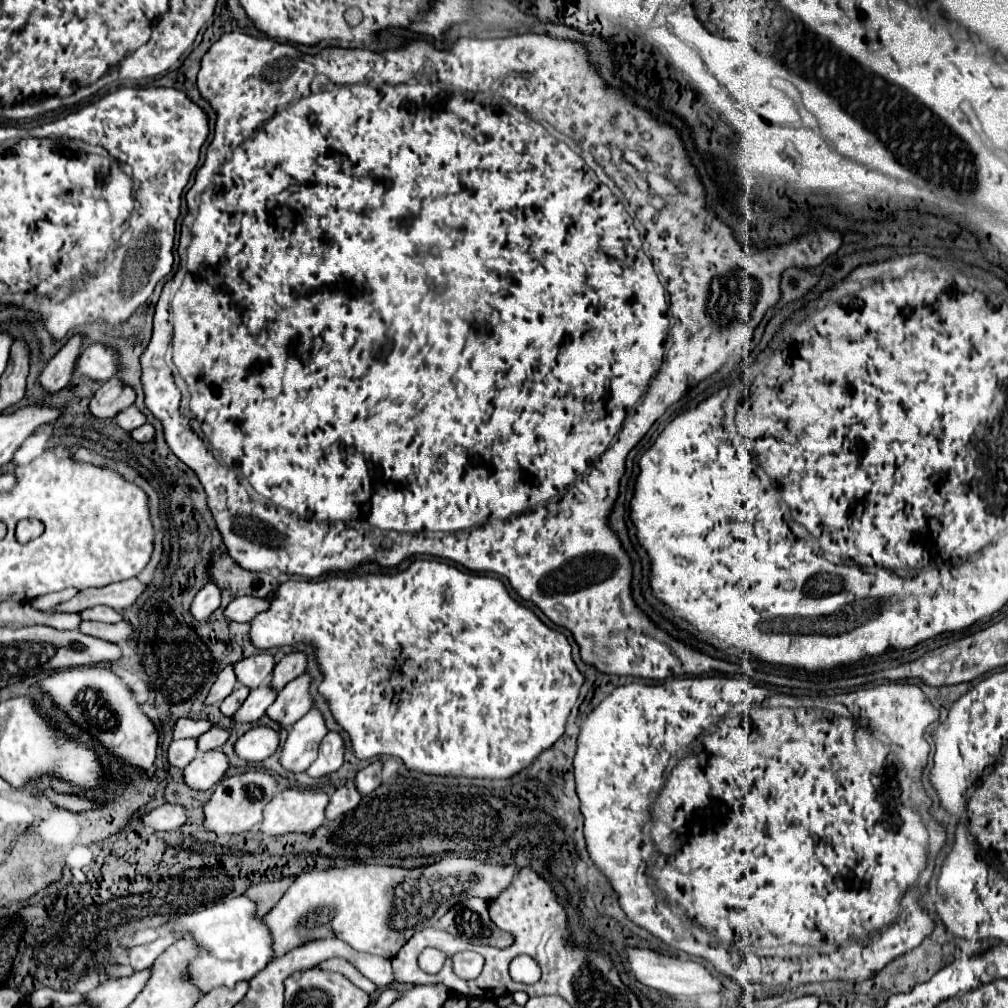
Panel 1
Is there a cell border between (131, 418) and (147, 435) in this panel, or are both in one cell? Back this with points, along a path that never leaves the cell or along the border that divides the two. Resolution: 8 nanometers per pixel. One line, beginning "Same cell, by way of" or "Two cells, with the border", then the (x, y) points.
Two cells, with the border (130, 434), (135, 428), (139, 428), (139, 426), (143, 426), (143, 424), (147, 423)

